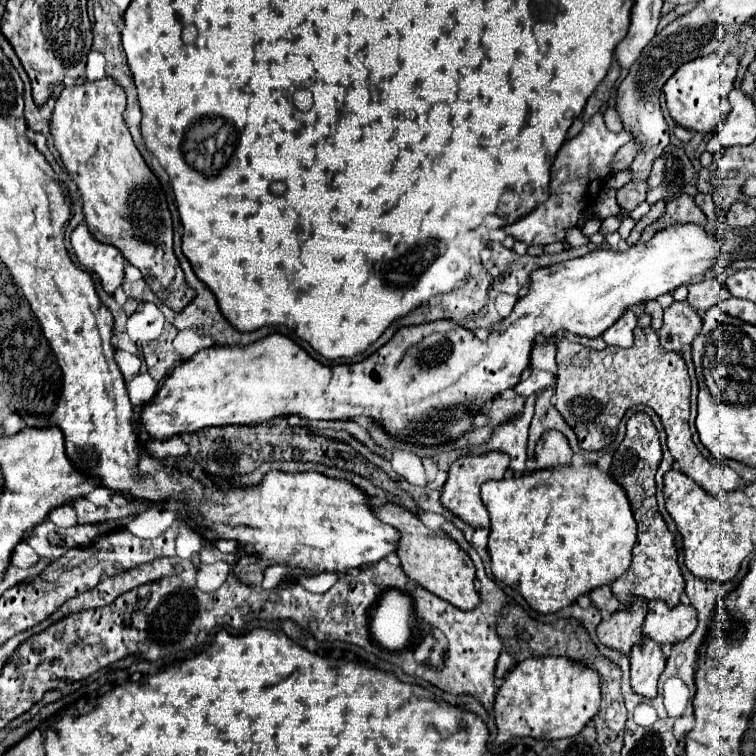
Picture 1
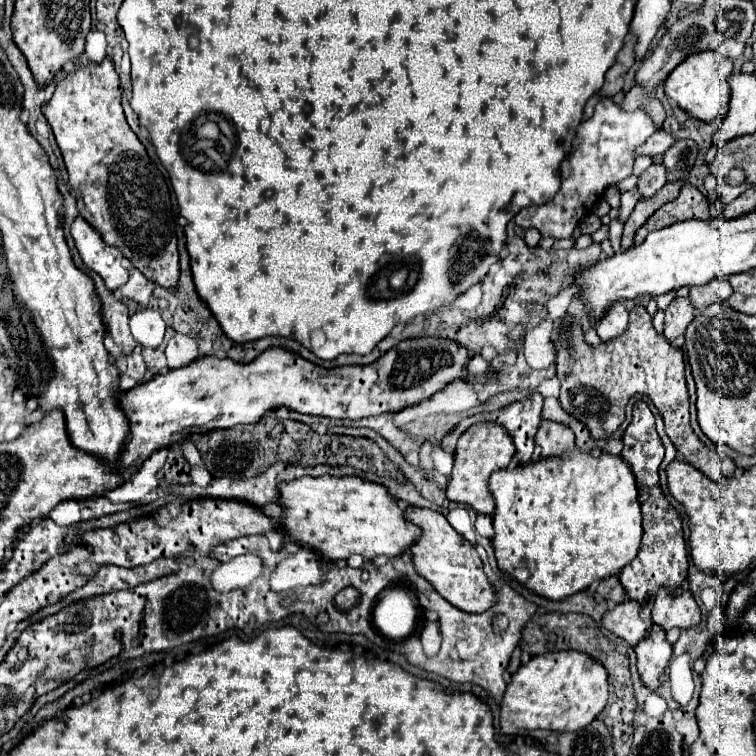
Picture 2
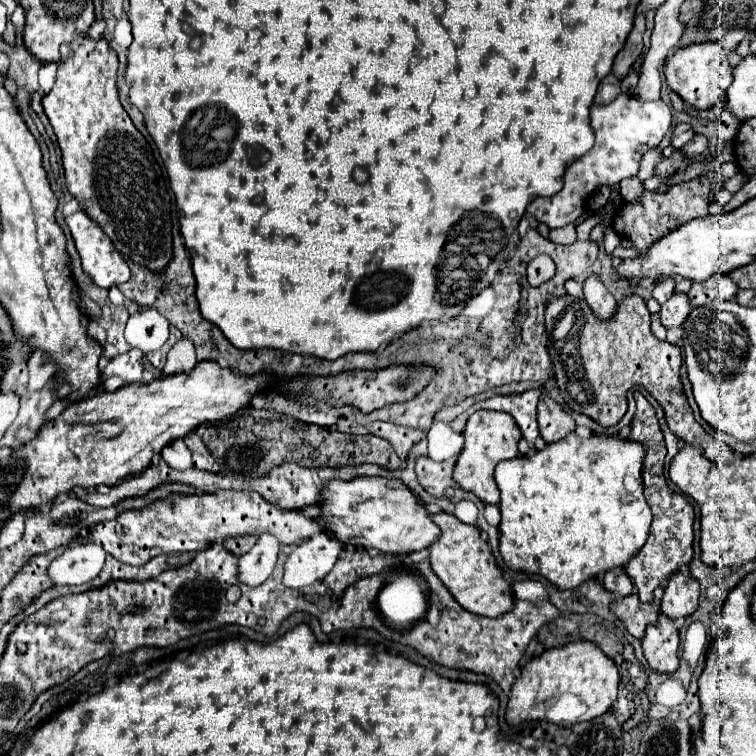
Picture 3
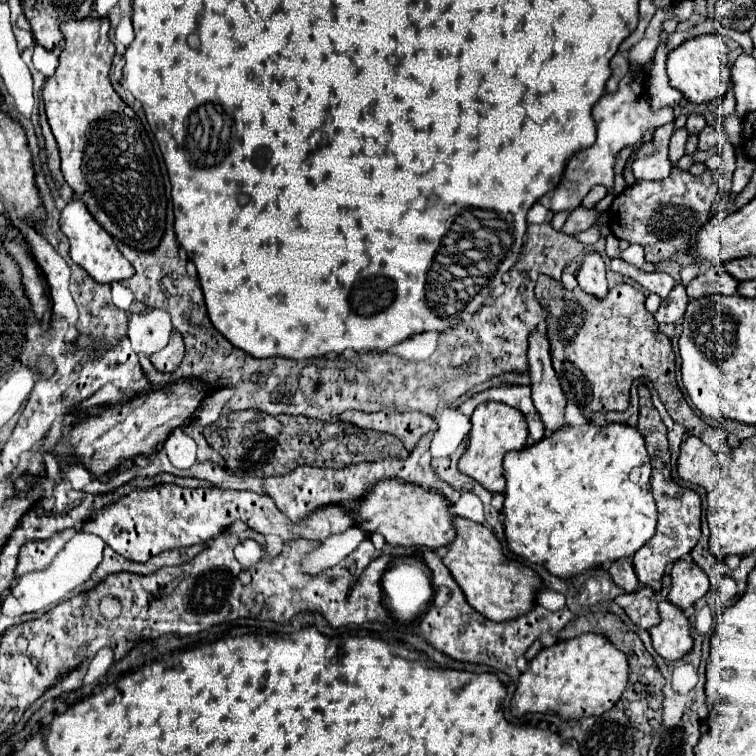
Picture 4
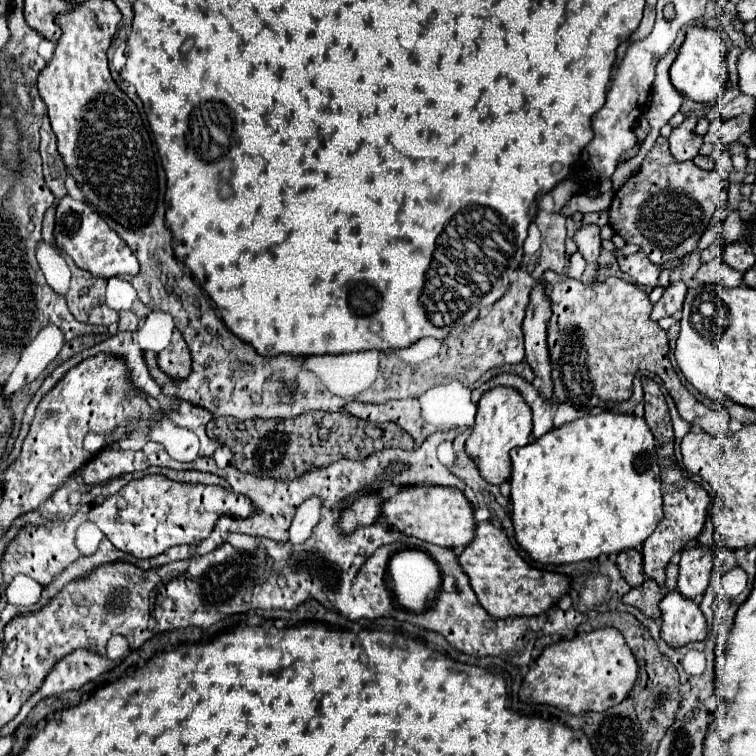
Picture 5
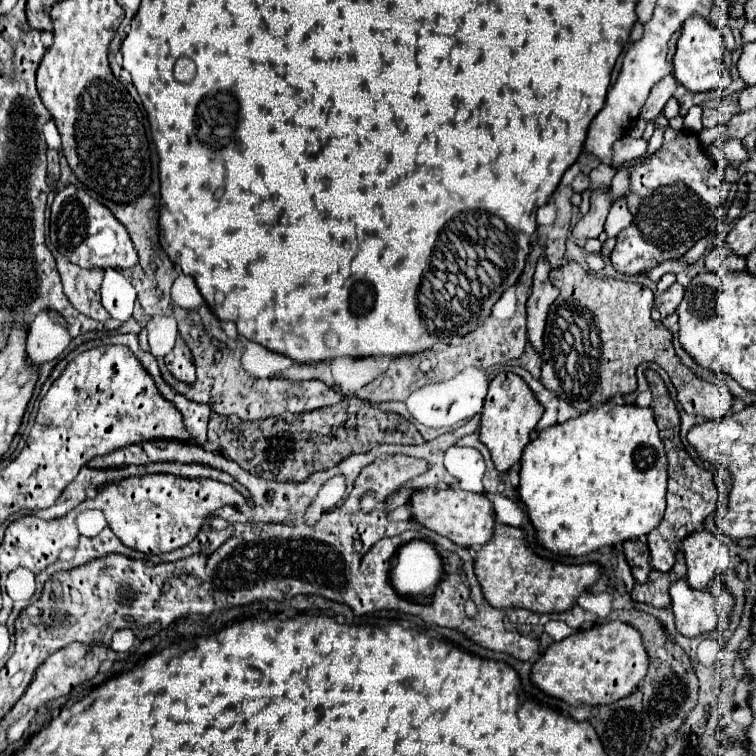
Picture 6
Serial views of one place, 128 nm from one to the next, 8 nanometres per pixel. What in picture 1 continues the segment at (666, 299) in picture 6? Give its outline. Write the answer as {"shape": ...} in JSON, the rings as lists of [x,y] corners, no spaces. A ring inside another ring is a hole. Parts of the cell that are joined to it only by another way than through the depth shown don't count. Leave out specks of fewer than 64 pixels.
{"shape":[[[686,300],[672,302],[672,306],[664,310],[664,324],[658,330],[662,348],[668,352],[680,352],[682,346],[690,344],[700,332],[700,324],[702,318]]]}

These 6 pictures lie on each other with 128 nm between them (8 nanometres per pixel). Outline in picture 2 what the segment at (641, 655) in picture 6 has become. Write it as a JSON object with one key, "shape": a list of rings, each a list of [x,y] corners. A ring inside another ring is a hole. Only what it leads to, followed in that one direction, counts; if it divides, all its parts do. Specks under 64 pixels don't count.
{"shape":[[[560,650],[560,652],[546,652],[534,656],[530,662],[522,664],[518,672],[512,676],[502,708],[500,708],[500,733],[504,735],[517,735],[517,731],[534,730],[556,730],[556,732],[568,732],[568,730],[580,730],[588,726],[608,704],[608,670],[590,658],[584,652],[578,650]]]}

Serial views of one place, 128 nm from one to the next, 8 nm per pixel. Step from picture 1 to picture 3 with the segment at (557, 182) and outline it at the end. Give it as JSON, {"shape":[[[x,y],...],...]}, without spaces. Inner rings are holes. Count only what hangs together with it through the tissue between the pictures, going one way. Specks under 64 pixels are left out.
{"shape":[[[620,94],[610,104],[594,104],[590,108],[590,122],[596,134],[594,146],[580,158],[576,158],[564,174],[564,188],[550,198],[536,198],[528,204],[526,212],[534,214],[538,222],[548,224],[550,228],[566,226],[578,220],[584,214],[588,196],[600,186],[614,186],[616,182],[634,176],[638,172],[640,154],[636,152],[638,144],[648,144],[650,148],[658,146],[668,128],[672,125],[671,107],[662,99],[654,102],[640,102],[638,98]]]}

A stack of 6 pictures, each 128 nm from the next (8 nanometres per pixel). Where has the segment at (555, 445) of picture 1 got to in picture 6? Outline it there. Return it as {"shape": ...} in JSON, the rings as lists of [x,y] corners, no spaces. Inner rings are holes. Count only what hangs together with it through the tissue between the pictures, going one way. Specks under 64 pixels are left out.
{"shape":[[[542,256],[538,260],[532,292],[530,292],[530,298],[526,304],[526,308],[528,308],[528,340],[538,352],[542,352],[542,334],[544,334],[548,308],[558,296],[558,288],[554,288],[548,278],[550,270],[552,270],[552,266],[550,266],[548,258]]]}

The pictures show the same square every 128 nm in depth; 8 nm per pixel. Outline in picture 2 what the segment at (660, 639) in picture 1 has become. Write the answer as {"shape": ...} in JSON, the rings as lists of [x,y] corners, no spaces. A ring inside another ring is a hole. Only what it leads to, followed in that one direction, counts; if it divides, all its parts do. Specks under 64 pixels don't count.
{"shape":[[[660,588],[652,608],[652,620],[664,630],[674,626],[692,628],[700,622],[700,608],[688,588]]]}

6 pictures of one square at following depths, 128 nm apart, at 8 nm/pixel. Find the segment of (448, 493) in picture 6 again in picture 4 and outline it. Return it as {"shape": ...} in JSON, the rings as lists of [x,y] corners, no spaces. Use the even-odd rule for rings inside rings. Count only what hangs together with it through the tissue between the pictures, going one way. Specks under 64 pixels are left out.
{"shape":[[[404,480],[380,482],[376,488],[372,488],[372,492],[364,494],[364,502],[360,508],[356,508],[356,526],[368,534],[382,534],[392,546],[448,546],[456,538],[454,518],[456,516],[450,512],[450,502],[446,496]]]}

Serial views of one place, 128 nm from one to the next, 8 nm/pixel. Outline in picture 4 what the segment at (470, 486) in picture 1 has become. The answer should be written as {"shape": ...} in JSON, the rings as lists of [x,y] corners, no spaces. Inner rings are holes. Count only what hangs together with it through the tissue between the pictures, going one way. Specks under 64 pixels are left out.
{"shape":[[[484,402],[484,404],[480,404],[474,410],[474,414],[470,416],[470,420],[472,420],[470,438],[468,438],[466,452],[462,454],[462,458],[458,462],[458,468],[460,468],[460,472],[478,480],[490,492],[504,492],[506,480],[504,480],[502,460],[510,450],[522,450],[526,446],[528,422],[516,408],[512,408],[504,402]]]}

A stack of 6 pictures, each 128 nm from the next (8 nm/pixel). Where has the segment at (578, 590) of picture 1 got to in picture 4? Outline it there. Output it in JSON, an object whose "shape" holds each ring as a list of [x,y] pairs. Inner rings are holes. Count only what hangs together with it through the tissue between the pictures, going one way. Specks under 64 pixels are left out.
{"shape":[[[586,422],[584,428],[580,428],[580,426],[562,426],[562,428],[554,430],[548,438],[544,438],[544,440],[532,444],[532,446],[508,452],[506,458],[504,458],[504,478],[506,478],[504,496],[506,496],[506,500],[504,500],[502,512],[504,512],[504,530],[506,530],[506,540],[508,540],[510,550],[516,552],[518,556],[526,558],[528,562],[542,564],[548,572],[552,572],[554,576],[560,576],[560,578],[576,576],[582,570],[604,564],[606,560],[614,562],[614,560],[620,560],[620,558],[634,556],[638,552],[638,548],[644,546],[652,538],[652,534],[656,532],[656,526],[658,526],[658,510],[656,510],[656,500],[652,496],[650,470],[652,470],[650,468],[650,458],[648,458],[646,444],[644,444],[644,438],[642,438],[640,430],[636,426],[618,424],[618,422],[612,422],[612,424],[606,424],[606,426]]]}

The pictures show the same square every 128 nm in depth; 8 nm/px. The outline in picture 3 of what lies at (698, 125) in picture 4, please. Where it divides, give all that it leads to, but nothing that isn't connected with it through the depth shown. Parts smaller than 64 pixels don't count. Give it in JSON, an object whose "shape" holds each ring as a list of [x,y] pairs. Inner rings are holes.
{"shape":[[[678,124],[678,126],[674,128],[674,138],[672,138],[672,146],[674,146],[674,148],[682,148],[684,144],[688,144],[688,140],[692,140],[688,124]]]}

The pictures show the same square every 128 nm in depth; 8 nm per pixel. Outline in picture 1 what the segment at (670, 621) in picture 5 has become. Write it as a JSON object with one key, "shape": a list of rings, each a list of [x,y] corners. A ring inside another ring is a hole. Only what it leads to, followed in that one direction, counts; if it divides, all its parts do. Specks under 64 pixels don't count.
{"shape":[[[644,638],[644,644],[634,646],[630,652],[630,684],[632,690],[654,698],[656,684],[666,666],[666,658],[662,646],[650,638]]]}

